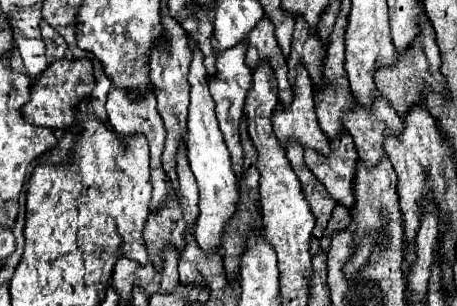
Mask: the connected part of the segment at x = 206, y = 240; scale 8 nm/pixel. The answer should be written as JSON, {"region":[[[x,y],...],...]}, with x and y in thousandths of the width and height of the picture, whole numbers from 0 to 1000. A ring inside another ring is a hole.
{"region":[[[416,127],[416,154],[420,154],[420,199],[416,199],[416,239],[411,239],[416,356],[411,356],[411,395],[407,395],[411,408],[407,480],[411,480],[411,526],[438,624],[438,663],[433,663],[438,703],[429,716],[425,775],[433,781],[433,801],[442,801],[442,814],[460,814],[460,801],[477,807],[477,775],[486,768],[486,748],[495,722],[503,716],[503,696],[512,696],[512,663],[521,657],[521,592],[508,559],[503,493],[477,415],[477,389],[468,369],[468,324],[460,317],[460,297],[451,291],[446,180],[433,160],[425,127]]]}

